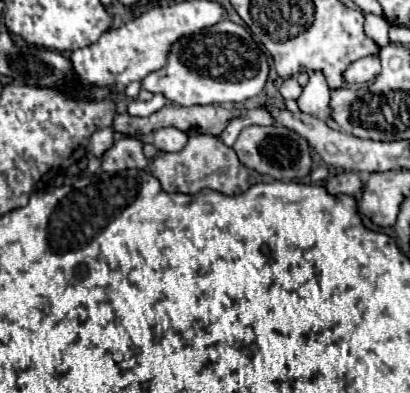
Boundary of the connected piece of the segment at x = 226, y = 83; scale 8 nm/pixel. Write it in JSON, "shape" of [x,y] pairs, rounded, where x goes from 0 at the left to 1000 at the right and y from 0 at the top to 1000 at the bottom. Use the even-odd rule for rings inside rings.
{"shape":[[[541,51],[473,92],[434,102],[415,127],[405,173],[366,183],[346,204],[346,224],[376,239],[390,234],[439,270],[576,265],[629,244],[644,229],[654,183],[654,153],[634,117],[615,102],[610,81],[585,61]]]}

